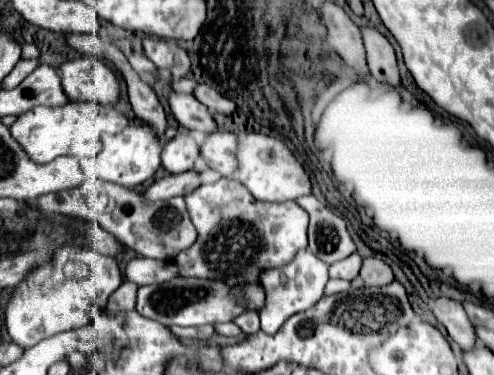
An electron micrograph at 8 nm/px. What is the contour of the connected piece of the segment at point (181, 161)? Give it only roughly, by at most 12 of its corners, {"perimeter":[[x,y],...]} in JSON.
{"perimeter":[[188,134],[164,144],[162,166],[170,174],[192,170],[200,146]]}

